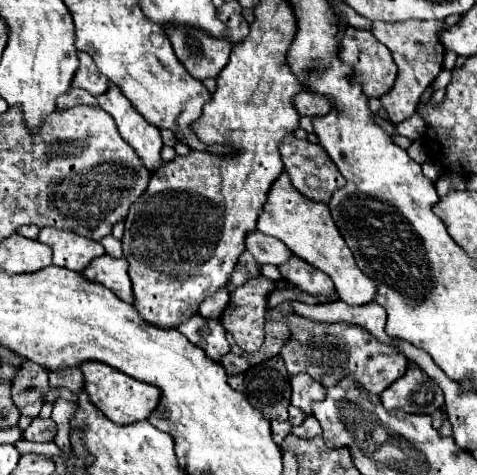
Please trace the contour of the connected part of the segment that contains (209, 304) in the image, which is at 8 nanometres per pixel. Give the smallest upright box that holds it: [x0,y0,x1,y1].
[200,286,230,318]

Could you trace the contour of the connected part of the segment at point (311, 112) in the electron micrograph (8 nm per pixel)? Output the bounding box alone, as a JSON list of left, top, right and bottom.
[294,90,332,116]

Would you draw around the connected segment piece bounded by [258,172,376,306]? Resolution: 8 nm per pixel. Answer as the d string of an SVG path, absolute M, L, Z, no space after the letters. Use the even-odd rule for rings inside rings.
M282 172L282 176L278 176L276 182L272 184L264 210L258 216L258 230L282 240L292 250L292 254L306 260L314 268L326 272L334 280L334 288L340 300L344 300L346 304L362 306L374 300L374 292L376 292L374 280L356 266L350 248L346 246L336 224L332 222L328 206L308 200L304 194L300 194L292 186L288 172Z

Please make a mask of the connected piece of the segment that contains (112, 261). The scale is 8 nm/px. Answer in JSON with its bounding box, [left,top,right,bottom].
[82,254,134,302]

